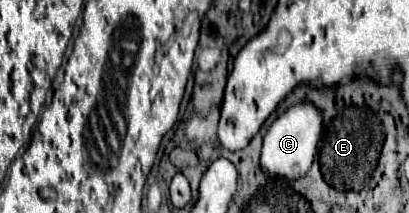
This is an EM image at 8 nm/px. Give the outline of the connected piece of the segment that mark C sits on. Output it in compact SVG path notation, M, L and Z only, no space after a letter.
M298 102L290 106L276 122L268 128L260 166L266 174L284 176L284 178L302 178L314 162L314 154L318 150L318 140L322 134L322 110L316 108L312 102Z

